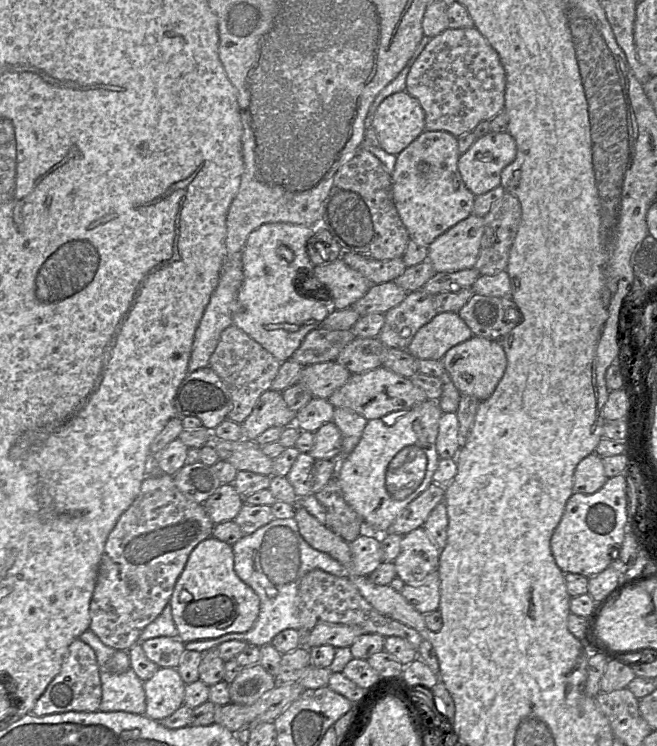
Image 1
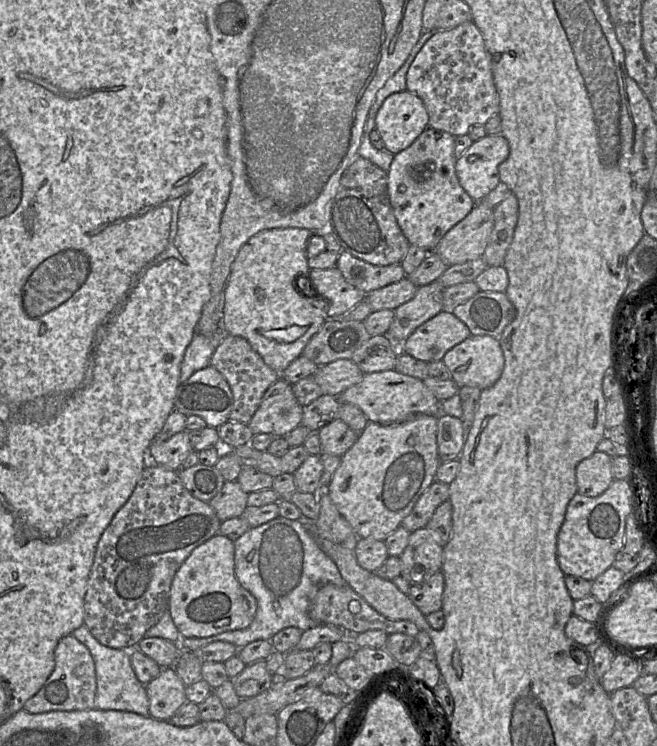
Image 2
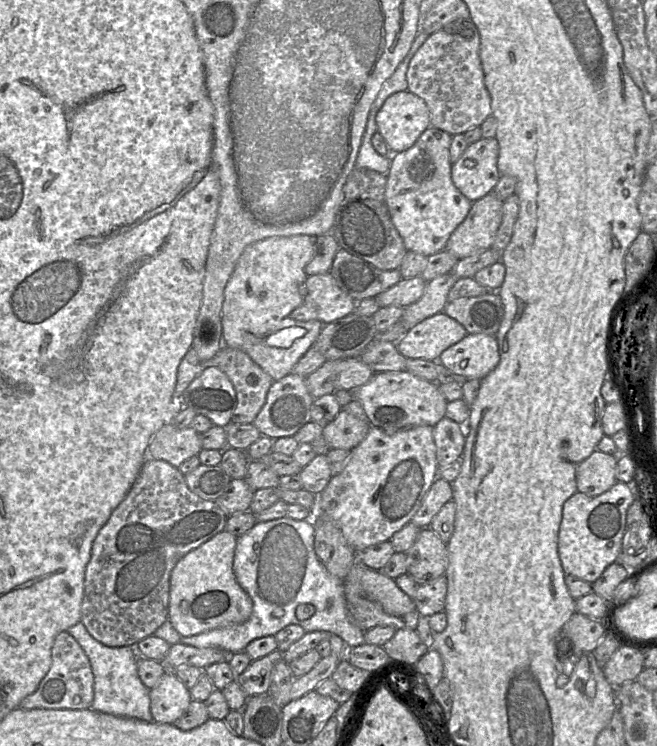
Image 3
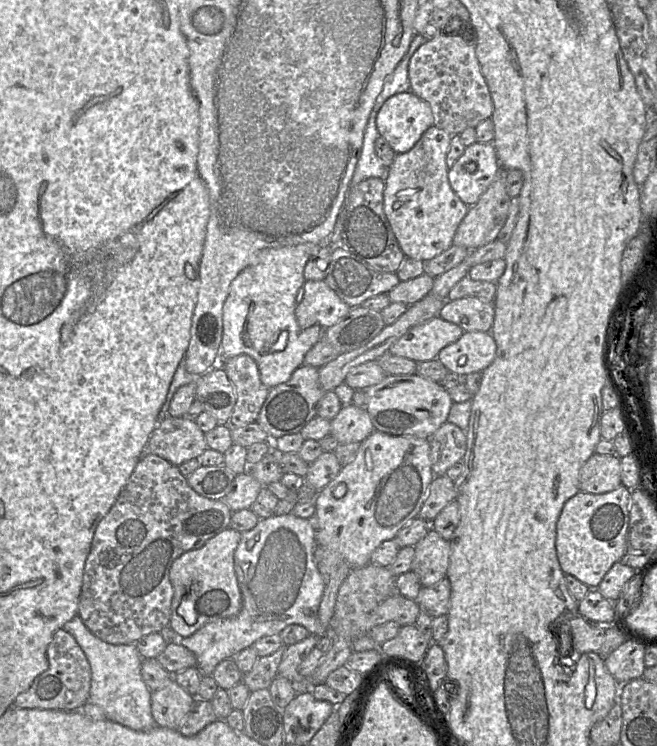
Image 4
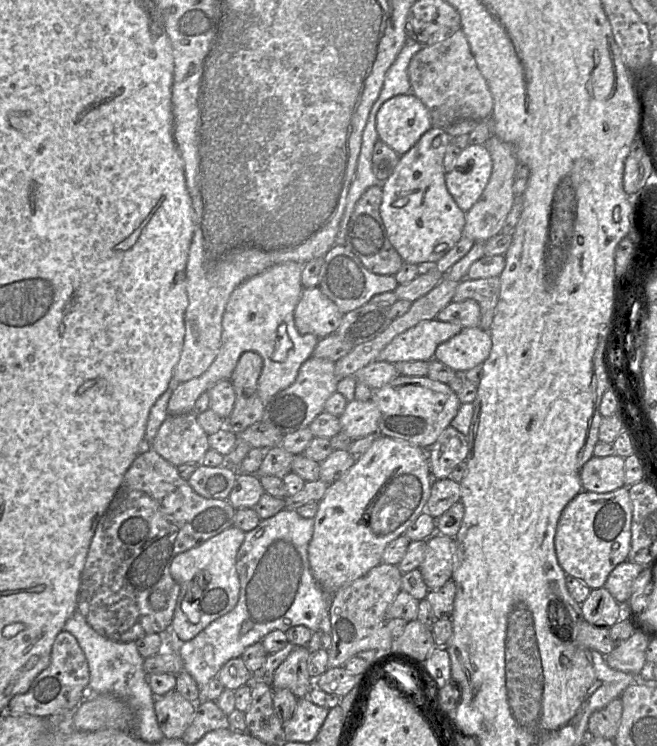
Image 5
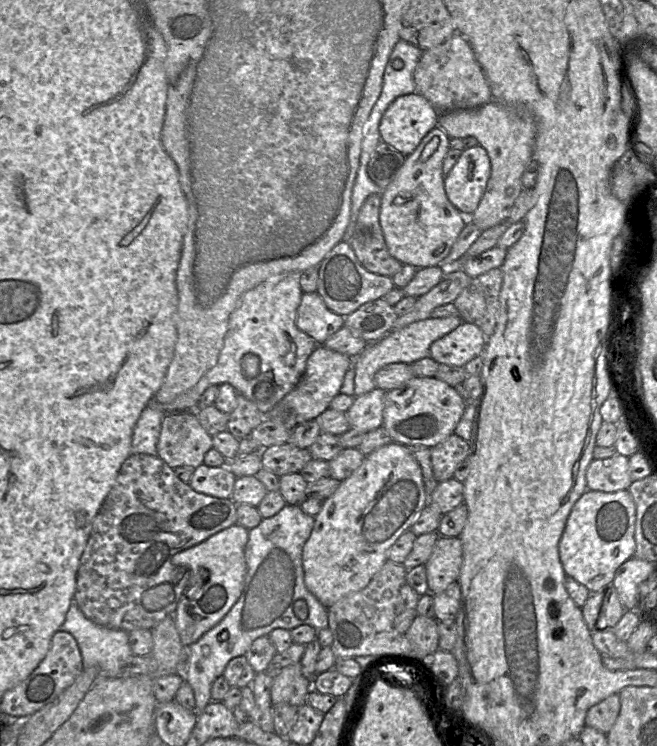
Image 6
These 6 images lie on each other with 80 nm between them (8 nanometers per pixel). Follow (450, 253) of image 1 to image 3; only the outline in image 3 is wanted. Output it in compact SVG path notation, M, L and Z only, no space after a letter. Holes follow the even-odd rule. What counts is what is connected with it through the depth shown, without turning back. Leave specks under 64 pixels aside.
M494 192L472 202L465 219L451 233L445 250L458 259L490 248L502 221L503 201Z

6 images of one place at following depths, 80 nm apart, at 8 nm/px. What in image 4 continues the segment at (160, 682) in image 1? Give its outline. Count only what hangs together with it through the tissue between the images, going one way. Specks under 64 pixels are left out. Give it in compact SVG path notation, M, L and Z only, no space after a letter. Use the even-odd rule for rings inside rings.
M171 678L161 689L152 692L151 712L155 722L160 727L177 730L195 698Z

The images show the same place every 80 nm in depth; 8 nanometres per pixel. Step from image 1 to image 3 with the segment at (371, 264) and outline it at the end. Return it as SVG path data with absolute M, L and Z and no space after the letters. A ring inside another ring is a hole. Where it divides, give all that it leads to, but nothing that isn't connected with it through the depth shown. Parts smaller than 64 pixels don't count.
M342 248L337 251L329 272L356 302L376 297L402 279L399 268L380 270Z

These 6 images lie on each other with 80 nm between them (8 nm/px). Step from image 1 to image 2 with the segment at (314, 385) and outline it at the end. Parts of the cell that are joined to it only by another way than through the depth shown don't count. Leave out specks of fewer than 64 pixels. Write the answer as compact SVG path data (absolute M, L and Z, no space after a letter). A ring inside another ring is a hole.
M338 359L329 364L318 366L313 374L323 395L338 397L347 388L357 384L364 373L351 359Z

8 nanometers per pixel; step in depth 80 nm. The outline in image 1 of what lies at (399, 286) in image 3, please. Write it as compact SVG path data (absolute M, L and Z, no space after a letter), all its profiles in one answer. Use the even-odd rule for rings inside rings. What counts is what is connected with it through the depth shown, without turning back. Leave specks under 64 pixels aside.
M393 281L373 284L367 293L350 306L360 316L370 313L385 314L391 308L400 304L407 292Z

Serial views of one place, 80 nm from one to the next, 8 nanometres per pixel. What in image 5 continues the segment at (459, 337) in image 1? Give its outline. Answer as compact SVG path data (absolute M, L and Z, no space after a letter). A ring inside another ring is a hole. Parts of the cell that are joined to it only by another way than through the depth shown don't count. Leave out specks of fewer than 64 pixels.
M425 320L392 339L378 354L376 360L397 363L401 361L430 361L439 344L463 329L459 324Z

